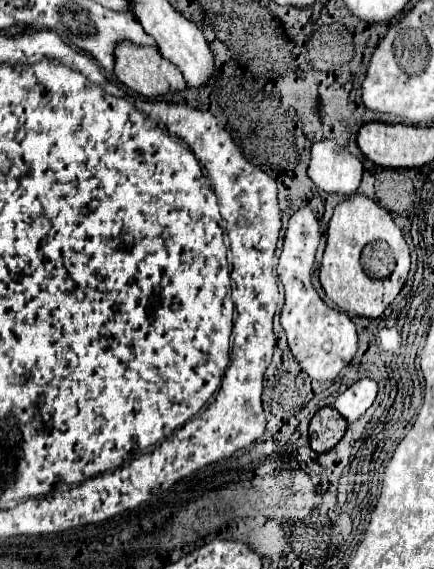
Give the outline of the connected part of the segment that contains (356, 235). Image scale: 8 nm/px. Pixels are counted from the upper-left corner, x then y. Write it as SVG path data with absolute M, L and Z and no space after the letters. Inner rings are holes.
M352 194L334 208L326 234L328 234L328 242L320 264L320 284L326 296L338 308L342 308L342 312L350 316L378 318L388 308L388 304L398 296L410 272L410 250L402 236L402 230L394 224L388 210L378 206L374 200L370 200L364 194ZM374 240L384 240L392 256L384 256L386 264L378 266L378 270L364 270L360 262L360 254L364 246Z

